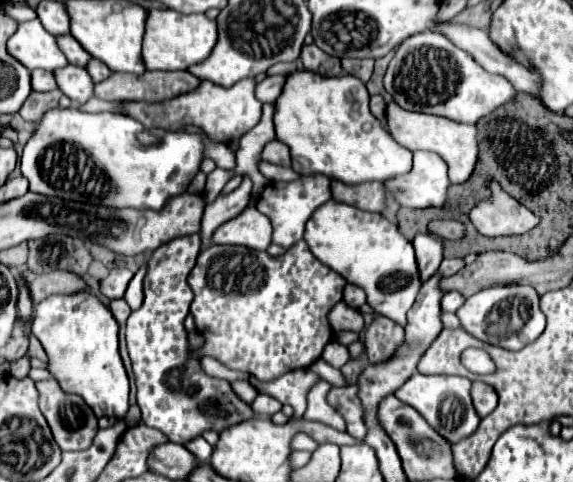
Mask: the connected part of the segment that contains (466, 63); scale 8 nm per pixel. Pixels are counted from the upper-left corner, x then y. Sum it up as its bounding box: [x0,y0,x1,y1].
[384,31,516,123]

